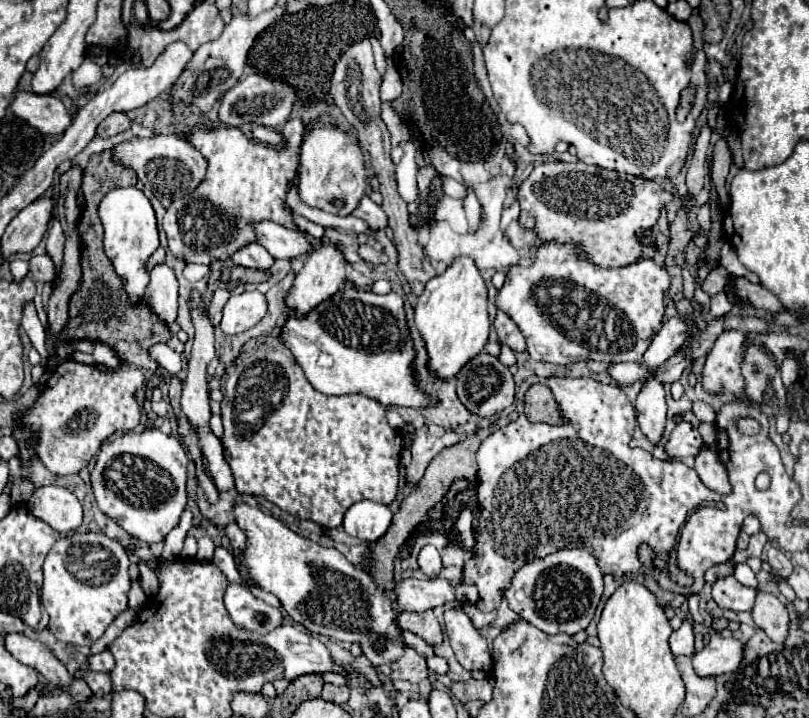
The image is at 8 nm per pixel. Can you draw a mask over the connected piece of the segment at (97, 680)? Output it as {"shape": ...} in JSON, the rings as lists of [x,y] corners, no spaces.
{"shape":[[[89,671],[87,673],[87,683],[89,683],[89,689],[95,695],[105,695],[105,693],[111,693],[113,691],[113,681],[111,681],[111,675],[109,673]]]}

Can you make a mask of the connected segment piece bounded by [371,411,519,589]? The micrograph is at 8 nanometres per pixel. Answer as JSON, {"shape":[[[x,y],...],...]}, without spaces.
{"shape":[[[514,411],[511,413],[511,417],[509,417],[509,415],[500,417],[495,425],[491,425],[489,429],[479,429],[473,437],[465,439],[461,445],[453,445],[453,447],[449,447],[449,449],[443,449],[443,451],[429,463],[423,479],[419,481],[419,489],[417,489],[417,491],[411,491],[411,493],[403,499],[399,511],[393,515],[393,523],[391,523],[387,535],[381,537],[381,539],[375,543],[373,557],[375,557],[377,561],[375,561],[375,565],[371,567],[371,575],[375,577],[375,581],[379,583],[381,589],[393,589],[393,587],[395,587],[395,579],[393,579],[393,561],[395,561],[395,557],[399,555],[401,547],[409,541],[409,537],[413,535],[413,531],[415,531],[421,523],[425,523],[425,521],[429,519],[429,511],[443,499],[443,495],[449,491],[449,487],[451,487],[457,479],[467,479],[467,481],[475,481],[475,479],[477,479],[475,453],[477,453],[479,445],[481,445],[495,429],[499,429],[499,427],[515,421],[518,416],[518,413]]]}

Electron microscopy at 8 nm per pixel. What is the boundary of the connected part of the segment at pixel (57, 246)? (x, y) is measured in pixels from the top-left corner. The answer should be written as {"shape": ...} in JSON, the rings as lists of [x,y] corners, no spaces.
{"shape":[[[53,219],[49,235],[47,235],[47,253],[53,257],[57,271],[61,267],[61,259],[63,259],[63,245],[65,245],[65,235],[63,235],[61,223],[59,223],[59,219]]]}

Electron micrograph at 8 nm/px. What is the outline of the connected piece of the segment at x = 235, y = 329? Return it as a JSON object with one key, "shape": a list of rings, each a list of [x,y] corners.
{"shape":[[[245,291],[241,295],[231,295],[223,307],[221,331],[225,335],[237,335],[261,321],[267,311],[265,295],[259,291]]]}

